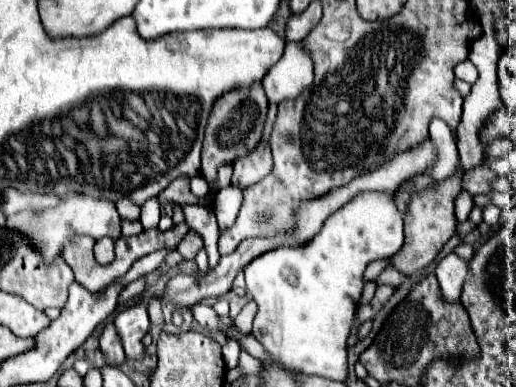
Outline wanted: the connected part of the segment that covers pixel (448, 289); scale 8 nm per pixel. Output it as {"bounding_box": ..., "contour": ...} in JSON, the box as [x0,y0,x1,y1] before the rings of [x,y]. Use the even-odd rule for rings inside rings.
{"bounding_box":[435,255,467,303],"contour":[[[447,255],[437,263],[435,277],[441,285],[445,301],[449,301],[449,303],[459,301],[459,289],[463,285],[465,273],[467,273],[467,261],[463,261],[457,255]]]}

